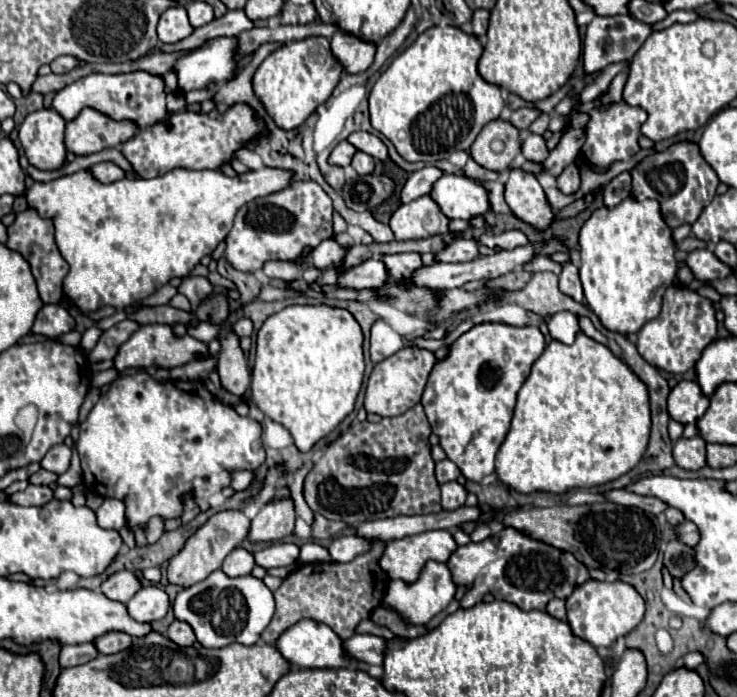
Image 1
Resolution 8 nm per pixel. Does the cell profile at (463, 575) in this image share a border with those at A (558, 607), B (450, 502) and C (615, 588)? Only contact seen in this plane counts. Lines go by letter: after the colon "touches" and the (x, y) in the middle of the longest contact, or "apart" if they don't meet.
A: touches (551, 599)
B: apart
C: touches (576, 588)

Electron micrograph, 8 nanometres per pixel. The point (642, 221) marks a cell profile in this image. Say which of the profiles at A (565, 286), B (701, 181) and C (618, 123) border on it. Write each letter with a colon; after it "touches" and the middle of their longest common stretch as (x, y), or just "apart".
A: touches (580, 283)
B: touches (658, 205)
C: apart

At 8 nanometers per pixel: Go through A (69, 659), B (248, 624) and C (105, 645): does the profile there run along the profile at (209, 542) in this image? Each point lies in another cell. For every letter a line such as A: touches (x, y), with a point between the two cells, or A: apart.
A: apart
B: touches (203, 579)
C: apart

